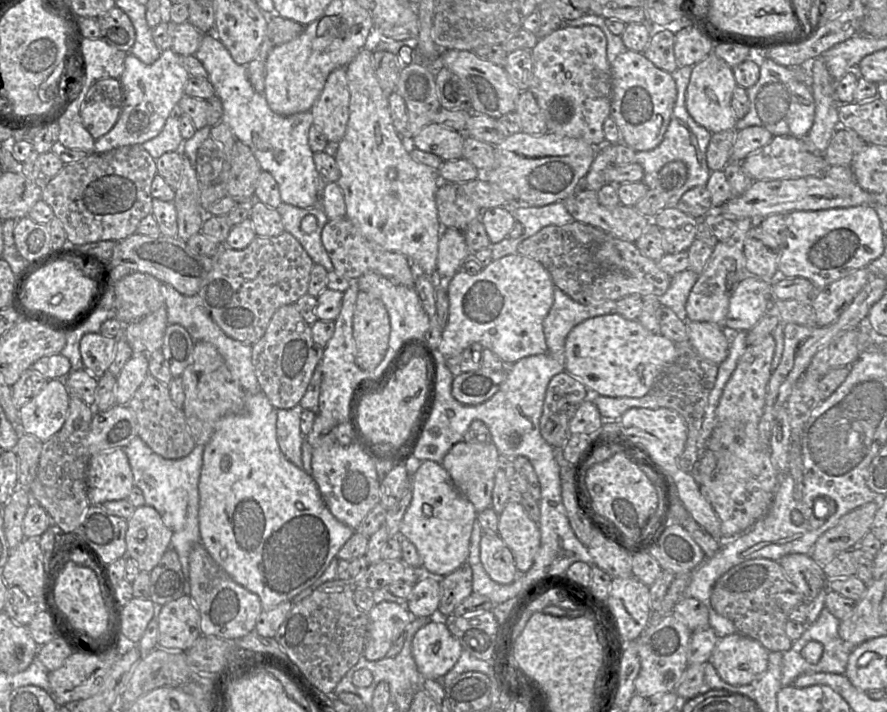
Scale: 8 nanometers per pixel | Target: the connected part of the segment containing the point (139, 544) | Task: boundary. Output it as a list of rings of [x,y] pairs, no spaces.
[[[147,504],[135,508],[127,520],[126,557],[133,559],[140,571],[150,573],[170,548],[172,535],[155,508]]]

